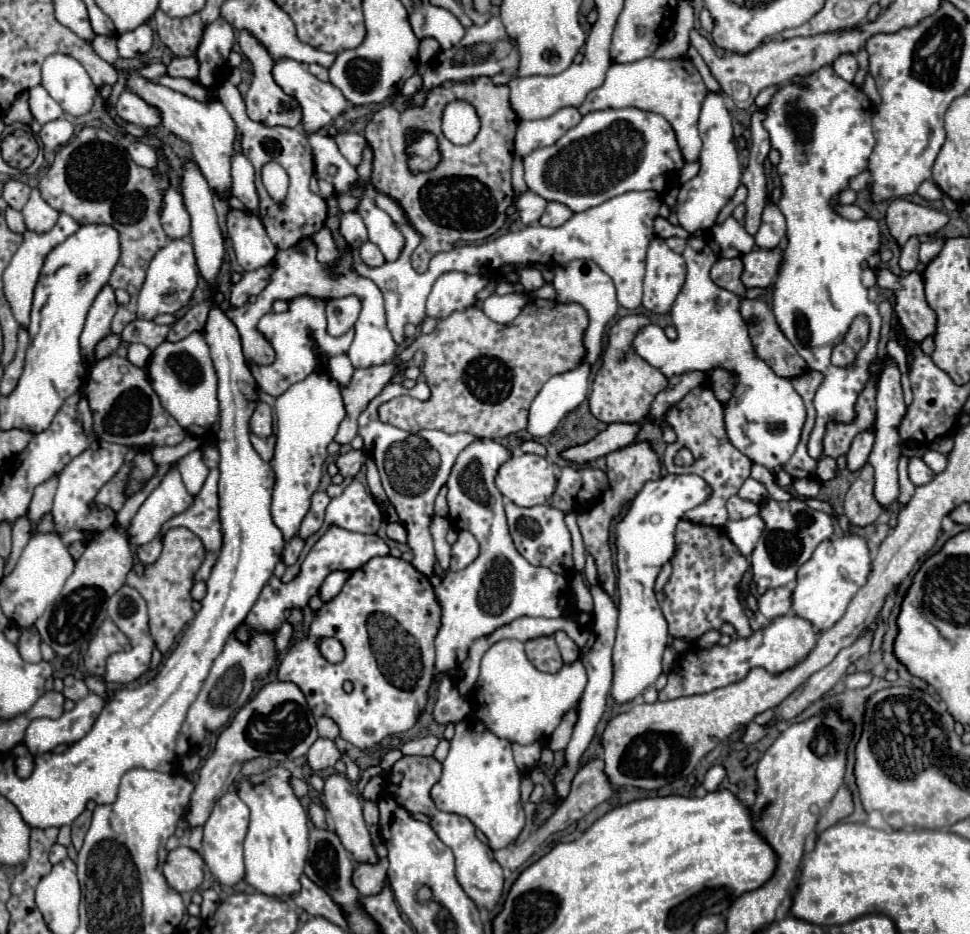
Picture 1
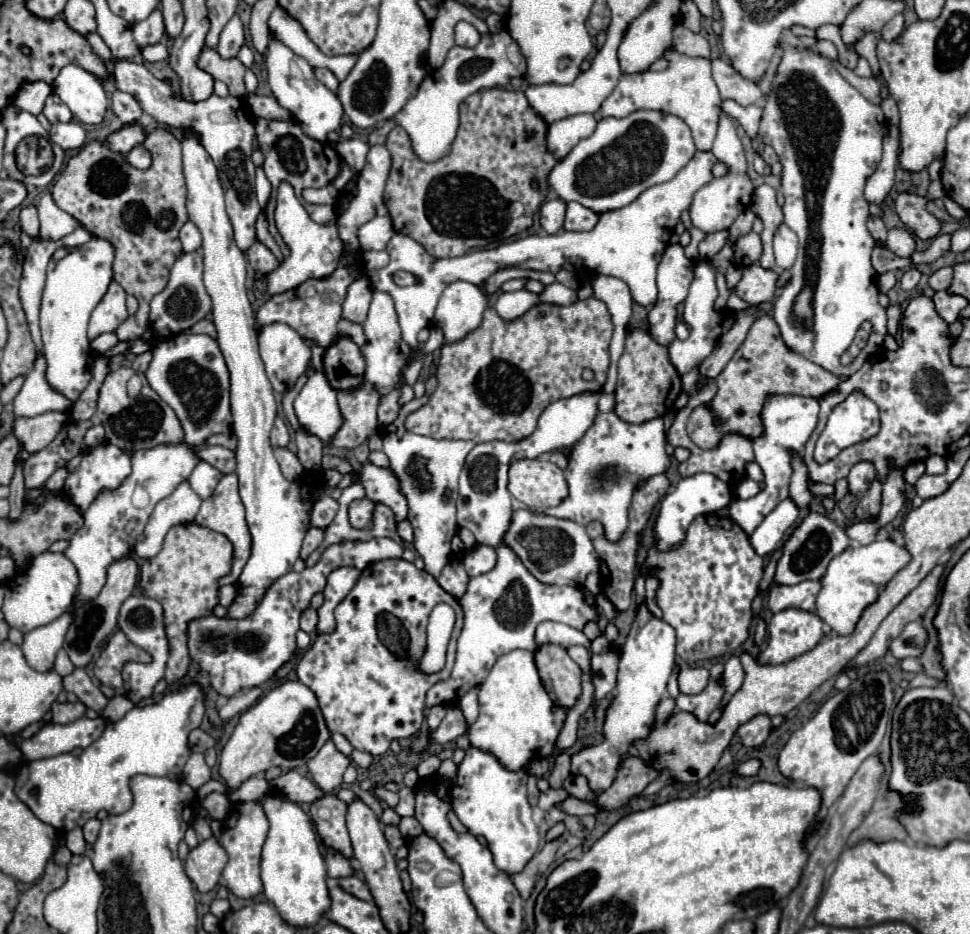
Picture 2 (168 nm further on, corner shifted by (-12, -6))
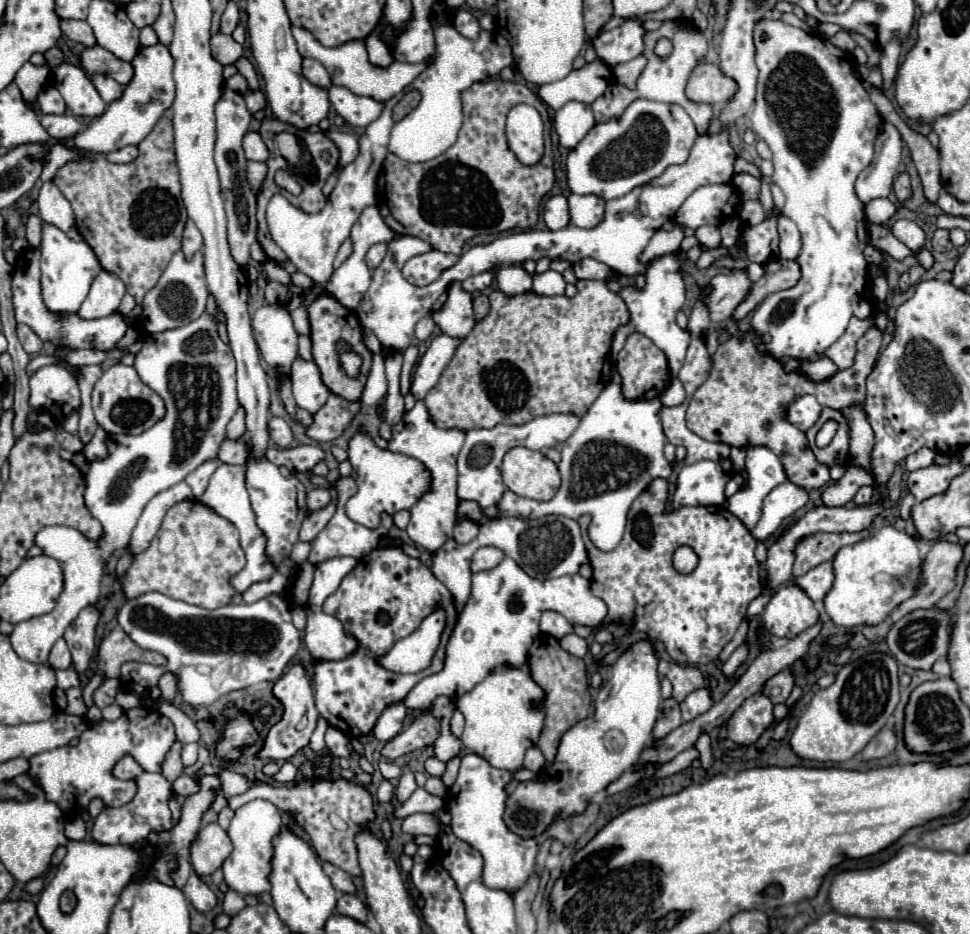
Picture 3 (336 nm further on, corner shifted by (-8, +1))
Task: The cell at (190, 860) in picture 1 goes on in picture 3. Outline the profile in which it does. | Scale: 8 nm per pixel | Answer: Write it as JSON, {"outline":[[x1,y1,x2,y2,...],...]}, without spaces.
{"outline":[[210,823,200,829,190,847,190,863,198,877,208,877,222,867,224,859,232,851,226,831,218,823]]}

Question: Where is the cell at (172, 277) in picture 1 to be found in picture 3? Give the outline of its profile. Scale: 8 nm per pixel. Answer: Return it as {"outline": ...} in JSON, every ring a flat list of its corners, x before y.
{"outline":[[178,251,172,261,168,263,166,271,144,297,144,311,140,315,140,325,146,333,160,333,166,329,176,329,182,325,188,325,190,321,198,319,206,309,208,289,204,281,204,269,202,269,202,251,194,253,190,259,184,257,182,251]]}

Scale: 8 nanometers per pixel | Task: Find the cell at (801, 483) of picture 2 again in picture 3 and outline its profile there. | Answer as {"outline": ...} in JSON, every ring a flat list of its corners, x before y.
{"outline":[[872,327,858,339,858,353,856,361,848,369,838,369,832,377,826,381,814,381,808,375,800,371,784,371,784,365,772,357,770,353,764,353,758,349,762,343,762,337,756,335,752,329,744,333,744,337,730,337,728,341,718,345,718,351,714,353,712,373,700,389,692,395,692,401,686,411,686,425,692,433,706,441,722,441,732,447,750,447,750,445,764,445,770,447,782,461,788,479,806,489,818,489,824,487,830,481,828,467,820,465,816,457,812,457,812,451,808,449,808,441,800,429,790,425,784,419,786,407,800,395,814,395,822,405,844,409,846,417,850,419,850,433,852,433,852,445,850,445,850,457,854,465,864,465,864,469,870,471,870,451,874,445,874,433,868,423,862,423,860,405,864,403,864,385,866,375,872,371,872,365,876,363,880,345,882,345,882,333]]}

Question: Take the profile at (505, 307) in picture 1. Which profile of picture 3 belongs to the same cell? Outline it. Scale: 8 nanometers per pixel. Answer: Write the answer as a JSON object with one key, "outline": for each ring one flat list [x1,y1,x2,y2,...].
{"outline":[[510,265,510,267,496,267,496,281,498,281,498,289,508,295,520,295,520,293,528,293,532,291,532,275,528,275,522,267,518,265]]}

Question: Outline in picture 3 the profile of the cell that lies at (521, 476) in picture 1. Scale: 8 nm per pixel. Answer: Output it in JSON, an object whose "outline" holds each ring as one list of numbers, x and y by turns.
{"outline":[[514,447,504,455,504,485,520,497,550,501,560,489,560,473,554,461,540,451]]}

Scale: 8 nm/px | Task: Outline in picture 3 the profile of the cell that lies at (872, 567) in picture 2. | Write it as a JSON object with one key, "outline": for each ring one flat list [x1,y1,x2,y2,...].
{"outline":[[886,525,872,537,842,547,832,561,832,567,834,583,824,597,824,611,838,627,854,629,884,621,896,605,914,593,918,585,916,577,920,573,920,553,916,539]]}

